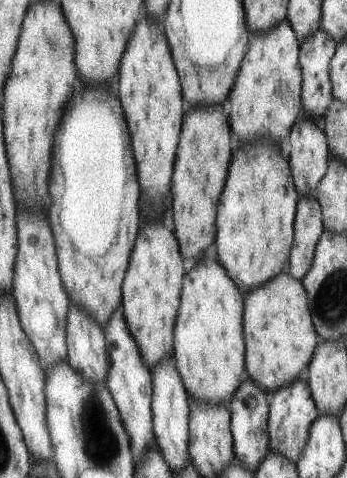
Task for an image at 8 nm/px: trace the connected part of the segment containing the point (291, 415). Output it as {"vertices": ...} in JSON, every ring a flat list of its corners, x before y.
{"vertices":[[305,377,295,378,291,383,268,393,267,401,267,435,270,450,296,462,305,445,311,421,319,415,312,395,307,389]]}

